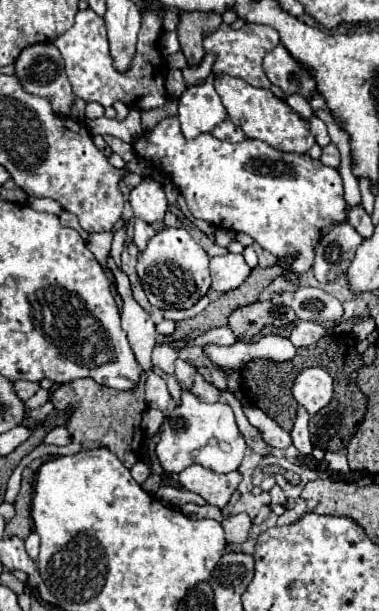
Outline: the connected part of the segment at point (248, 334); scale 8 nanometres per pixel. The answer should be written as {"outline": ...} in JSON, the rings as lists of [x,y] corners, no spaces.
{"outline":[[[256,301],[248,307],[240,307],[230,315],[230,329],[242,341],[250,341],[258,335],[266,325],[282,327],[286,323],[294,323],[296,313],[288,305],[274,305],[272,301]]]}

